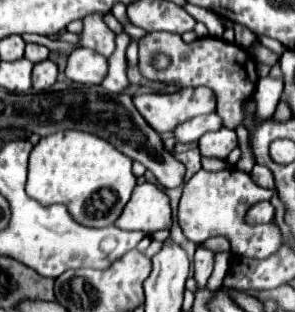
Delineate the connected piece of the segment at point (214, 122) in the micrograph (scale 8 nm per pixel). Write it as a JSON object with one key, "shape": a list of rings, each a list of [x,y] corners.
{"shape":[[[217,113],[199,115],[199,117],[193,117],[193,119],[177,125],[173,129],[173,135],[179,143],[193,143],[193,141],[199,141],[199,137],[203,137],[207,131],[217,131],[221,125],[223,123],[217,117]]]}

